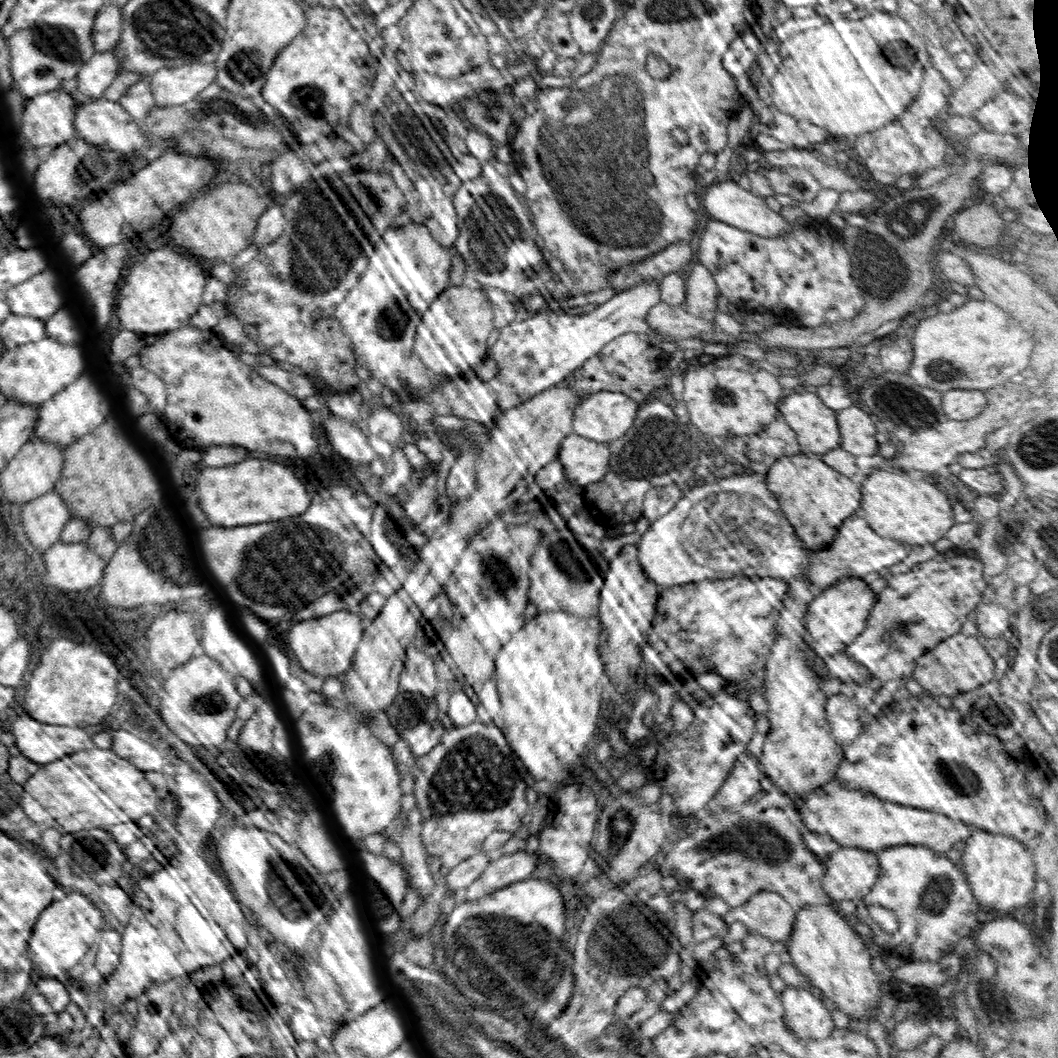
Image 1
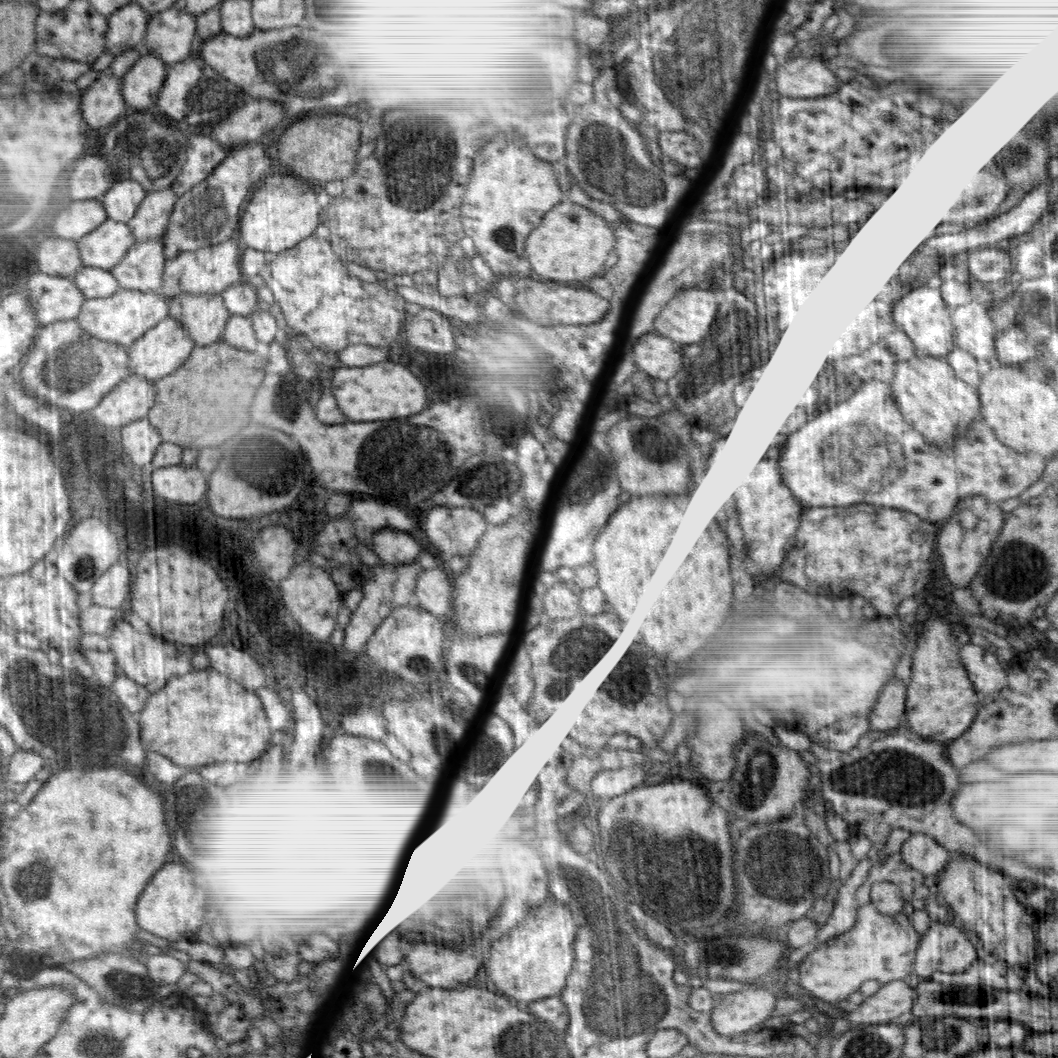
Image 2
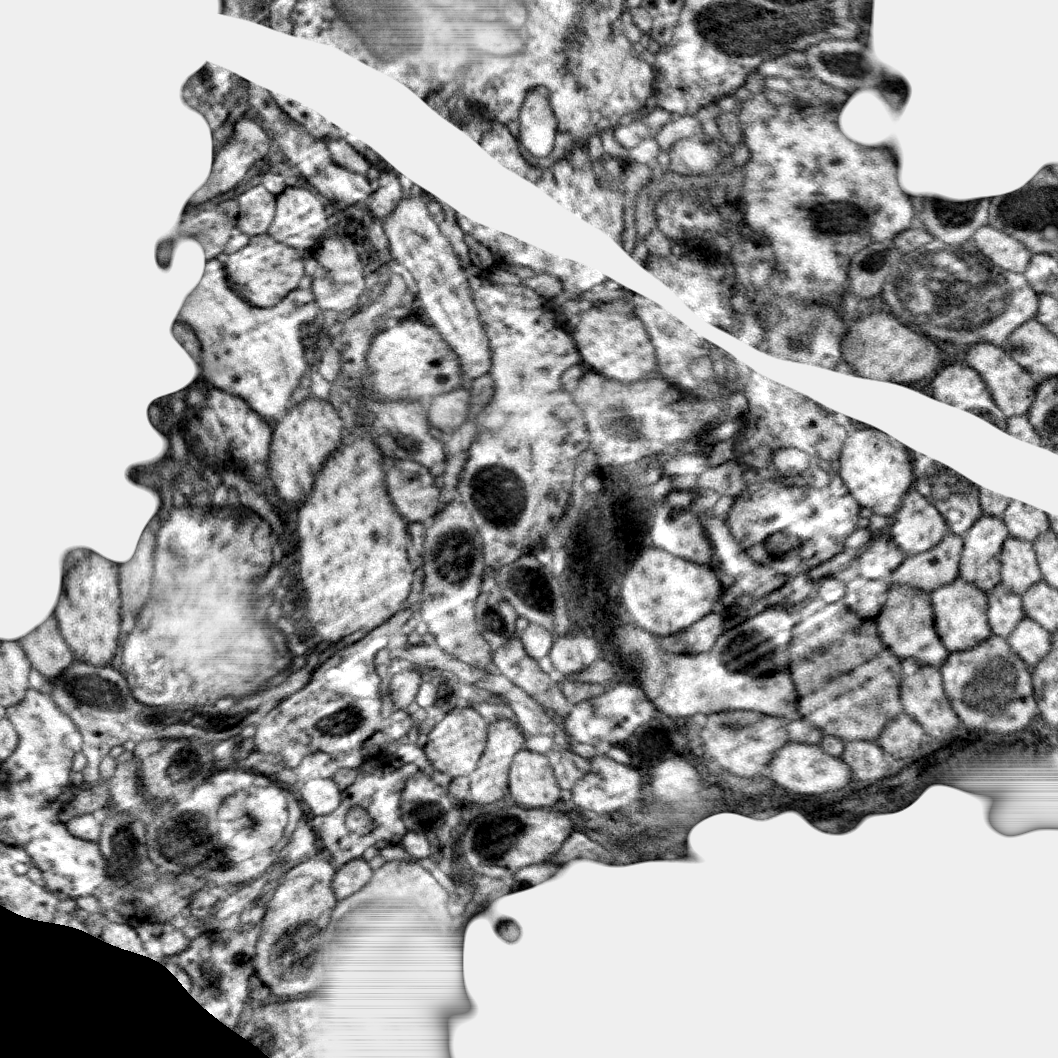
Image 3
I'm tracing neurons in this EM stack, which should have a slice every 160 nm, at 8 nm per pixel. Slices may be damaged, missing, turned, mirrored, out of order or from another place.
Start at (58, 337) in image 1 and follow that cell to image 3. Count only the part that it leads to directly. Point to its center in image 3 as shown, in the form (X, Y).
(981, 547)

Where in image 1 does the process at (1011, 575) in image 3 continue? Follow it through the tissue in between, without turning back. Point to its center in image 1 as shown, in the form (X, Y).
(44, 296)

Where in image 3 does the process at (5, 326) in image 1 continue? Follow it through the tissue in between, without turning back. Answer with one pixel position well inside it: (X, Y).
(1003, 610)

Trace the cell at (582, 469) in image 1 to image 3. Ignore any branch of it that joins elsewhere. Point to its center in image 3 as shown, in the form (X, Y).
(447, 411)

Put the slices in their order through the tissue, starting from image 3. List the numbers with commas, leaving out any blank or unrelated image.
3, 2, 1

